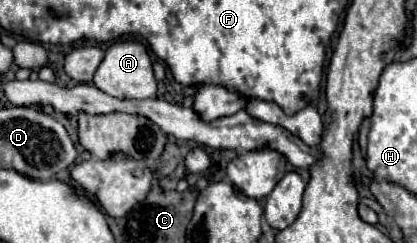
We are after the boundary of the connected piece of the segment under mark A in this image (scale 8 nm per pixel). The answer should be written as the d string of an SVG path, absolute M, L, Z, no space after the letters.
M121 40L111 44L105 50L105 58L99 64L97 72L95 72L95 80L93 84L103 90L109 96L115 98L155 98L157 92L157 80L153 76L153 68L151 68L151 58L147 48L137 42L137 40Z

